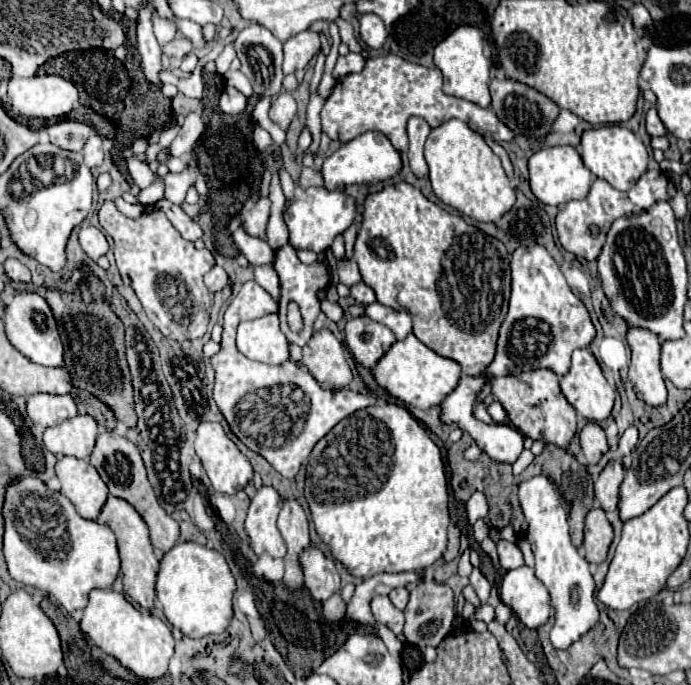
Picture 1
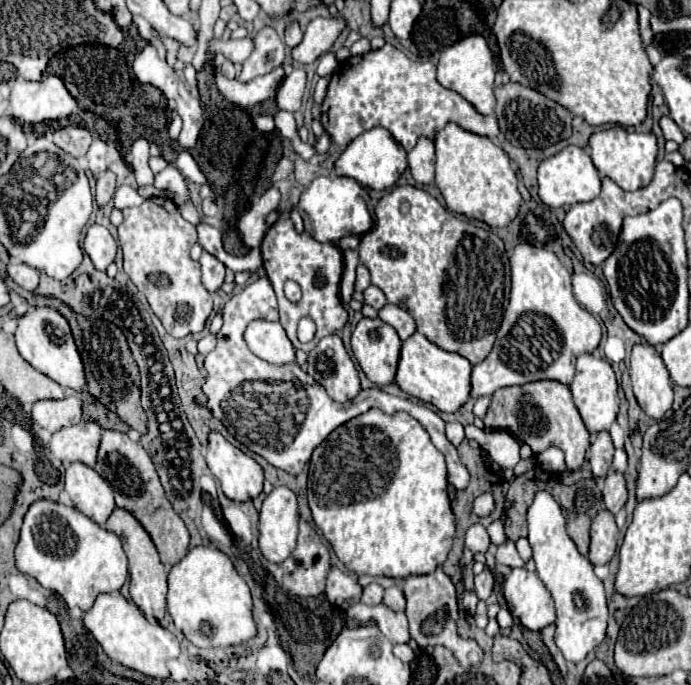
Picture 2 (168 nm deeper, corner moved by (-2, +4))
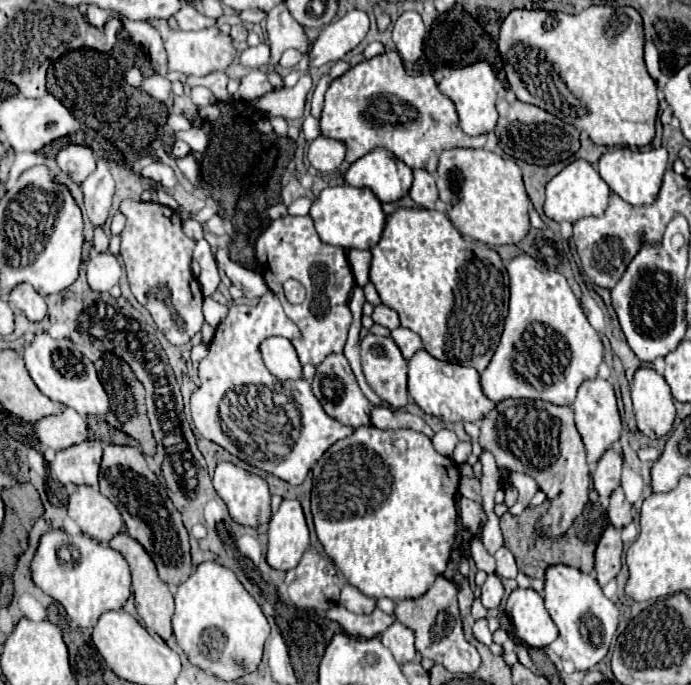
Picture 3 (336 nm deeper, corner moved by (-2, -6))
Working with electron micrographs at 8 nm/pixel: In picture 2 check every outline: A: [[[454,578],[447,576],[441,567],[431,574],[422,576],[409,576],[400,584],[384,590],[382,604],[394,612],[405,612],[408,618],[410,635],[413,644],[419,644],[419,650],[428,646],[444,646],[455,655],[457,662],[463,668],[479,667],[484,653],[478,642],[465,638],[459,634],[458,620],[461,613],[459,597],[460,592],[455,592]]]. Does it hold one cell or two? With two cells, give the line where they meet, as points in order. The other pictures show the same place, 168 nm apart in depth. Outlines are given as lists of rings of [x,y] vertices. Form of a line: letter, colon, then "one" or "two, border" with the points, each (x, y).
A: two, border (400, 583), (405, 600), (404, 611)

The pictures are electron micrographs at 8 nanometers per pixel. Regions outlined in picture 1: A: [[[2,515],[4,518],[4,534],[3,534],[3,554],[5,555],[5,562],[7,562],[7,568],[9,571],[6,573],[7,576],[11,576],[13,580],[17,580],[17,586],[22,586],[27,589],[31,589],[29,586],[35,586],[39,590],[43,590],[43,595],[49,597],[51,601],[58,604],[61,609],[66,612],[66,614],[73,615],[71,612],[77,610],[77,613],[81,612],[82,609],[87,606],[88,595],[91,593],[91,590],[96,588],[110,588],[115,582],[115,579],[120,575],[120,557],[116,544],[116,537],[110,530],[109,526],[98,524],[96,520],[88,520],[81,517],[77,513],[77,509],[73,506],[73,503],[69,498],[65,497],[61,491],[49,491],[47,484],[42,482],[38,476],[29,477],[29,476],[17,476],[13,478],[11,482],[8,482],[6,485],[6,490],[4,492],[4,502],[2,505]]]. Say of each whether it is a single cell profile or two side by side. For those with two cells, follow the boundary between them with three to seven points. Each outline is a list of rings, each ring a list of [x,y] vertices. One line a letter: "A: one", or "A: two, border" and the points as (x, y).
A: one

